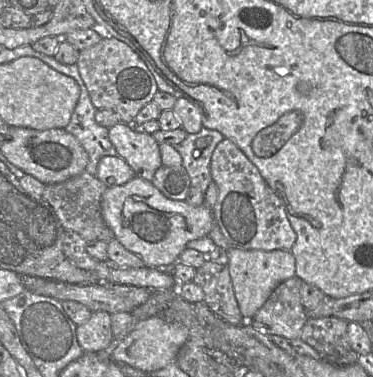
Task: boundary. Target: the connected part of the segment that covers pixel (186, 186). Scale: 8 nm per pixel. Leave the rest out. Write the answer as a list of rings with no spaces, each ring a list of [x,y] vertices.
[[[164,166],[158,168],[152,184],[167,198],[184,201],[191,187],[185,168],[181,166]]]

